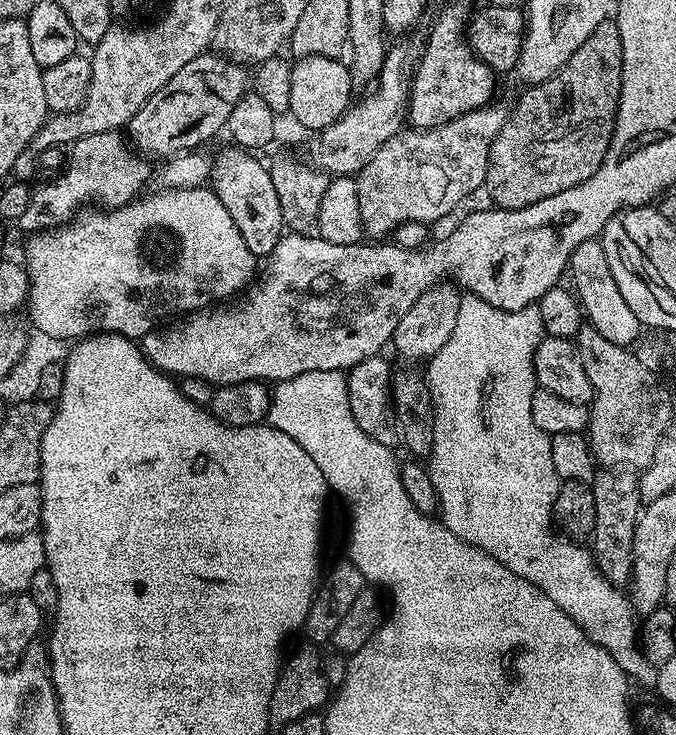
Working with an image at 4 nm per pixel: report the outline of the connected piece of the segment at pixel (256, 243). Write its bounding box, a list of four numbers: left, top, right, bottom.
[211,146,286,258]

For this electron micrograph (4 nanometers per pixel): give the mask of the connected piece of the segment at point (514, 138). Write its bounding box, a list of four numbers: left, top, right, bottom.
[484,19,622,210]

